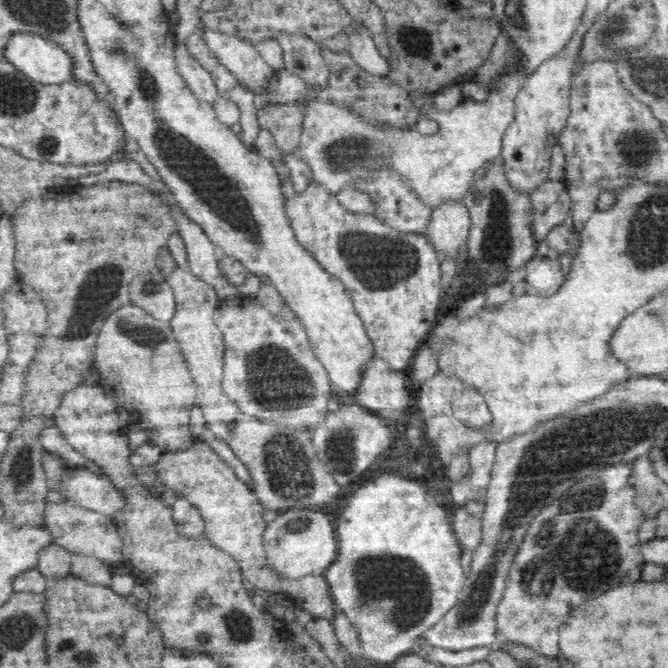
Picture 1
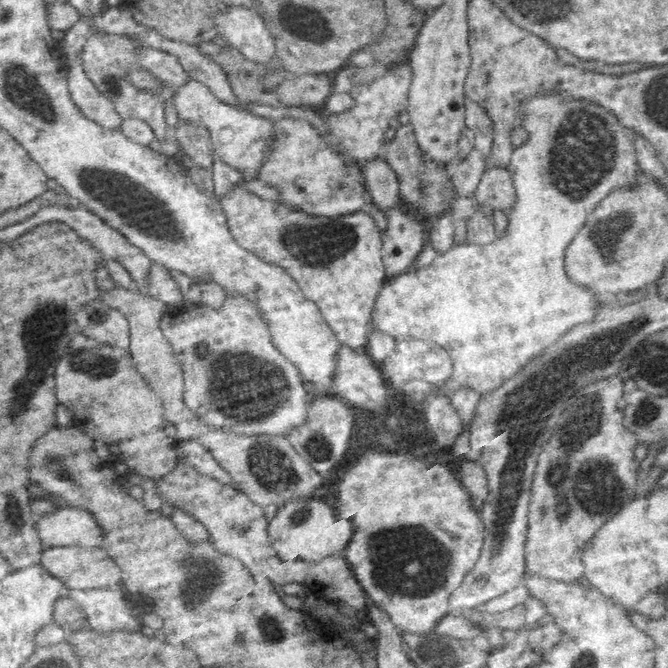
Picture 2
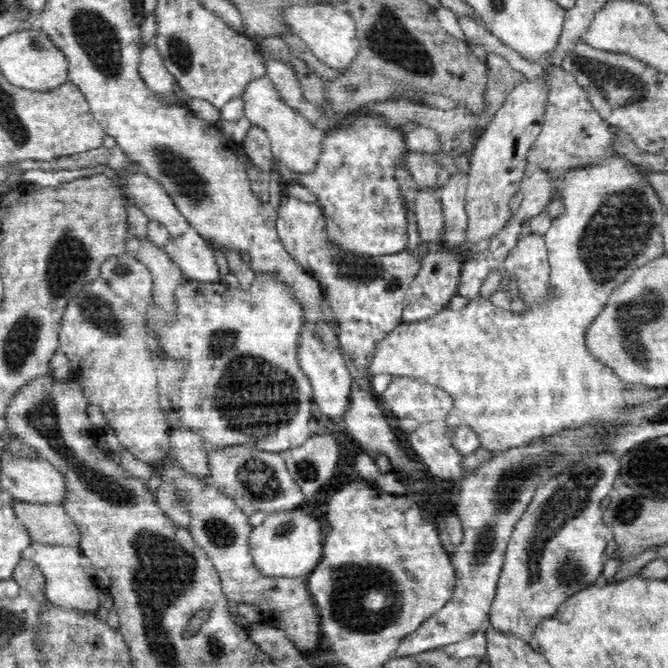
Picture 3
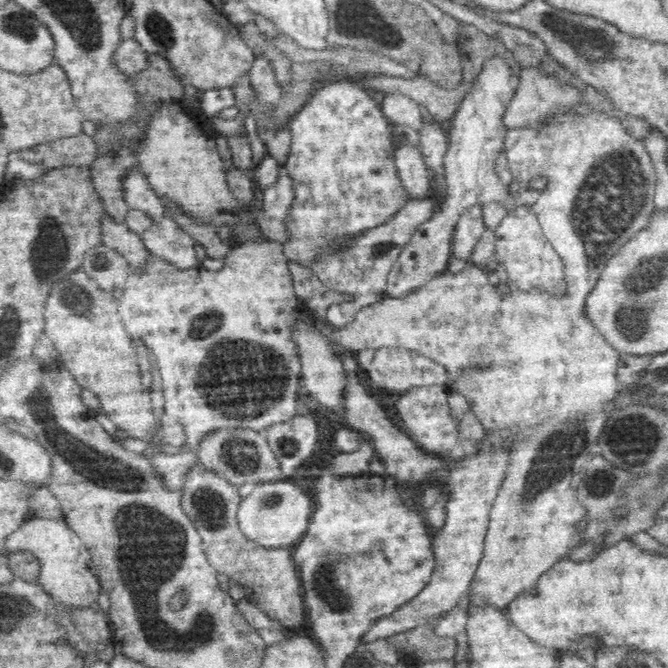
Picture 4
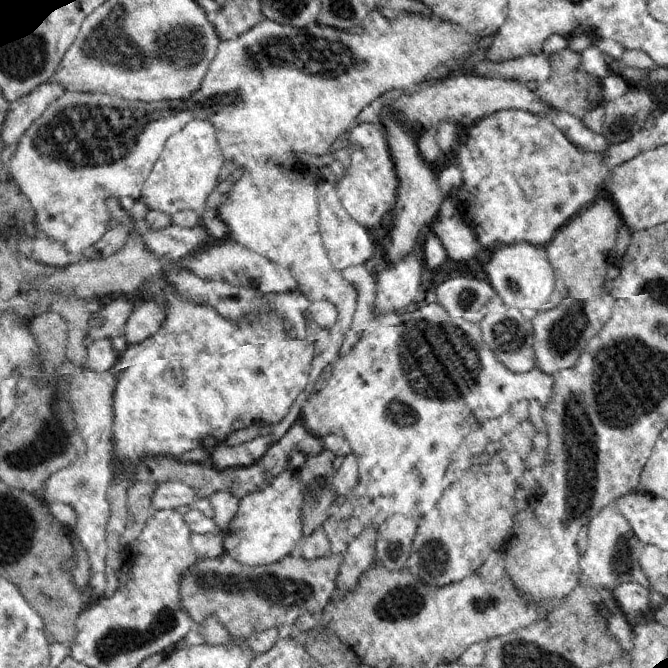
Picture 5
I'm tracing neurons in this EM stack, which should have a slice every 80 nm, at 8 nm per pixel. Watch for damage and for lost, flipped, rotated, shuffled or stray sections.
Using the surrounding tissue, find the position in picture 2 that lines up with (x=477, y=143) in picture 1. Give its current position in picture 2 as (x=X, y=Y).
(x=388, y=109)

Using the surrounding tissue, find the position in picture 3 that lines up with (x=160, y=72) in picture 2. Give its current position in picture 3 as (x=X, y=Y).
(x=231, y=55)

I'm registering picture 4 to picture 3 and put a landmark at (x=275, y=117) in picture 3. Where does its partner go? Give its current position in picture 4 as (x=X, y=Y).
(x=257, y=103)

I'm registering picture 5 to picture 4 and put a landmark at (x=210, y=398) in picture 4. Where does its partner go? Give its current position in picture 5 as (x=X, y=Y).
(x=469, y=382)

